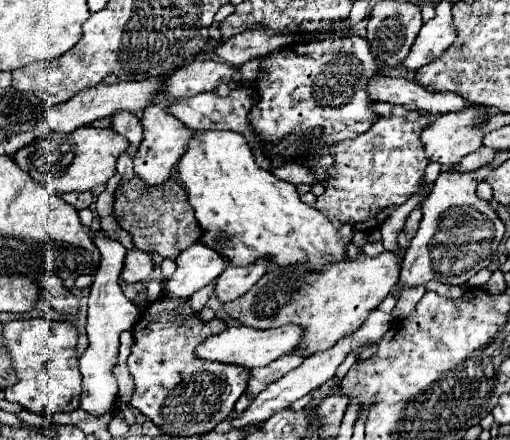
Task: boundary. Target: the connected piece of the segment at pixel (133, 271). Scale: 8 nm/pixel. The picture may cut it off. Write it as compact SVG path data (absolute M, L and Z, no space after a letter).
M130 249L124 257L124 269L120 277L124 283L140 283L146 281L152 271L154 271L154 263L150 255L138 249Z

